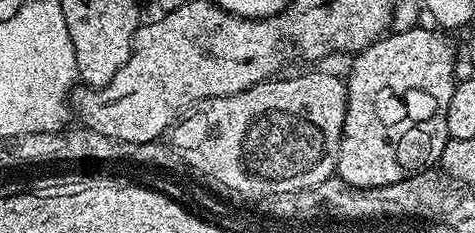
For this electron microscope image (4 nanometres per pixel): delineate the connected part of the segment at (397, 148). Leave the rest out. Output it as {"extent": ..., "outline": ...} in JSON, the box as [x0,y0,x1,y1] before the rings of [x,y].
{"extent":[336,26,455,187],"outline":[[[416,26],[388,34],[352,57],[345,88],[345,121],[341,124],[341,145],[336,175],[351,187],[381,187],[401,182],[408,176],[432,169],[440,161],[449,141],[447,106],[455,83],[453,44],[440,31]]]}

